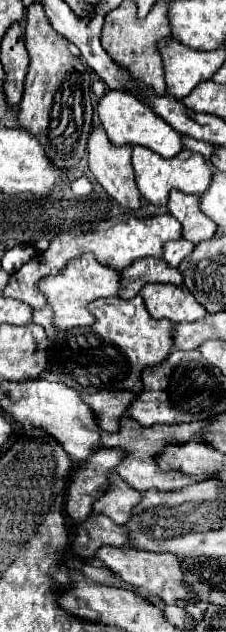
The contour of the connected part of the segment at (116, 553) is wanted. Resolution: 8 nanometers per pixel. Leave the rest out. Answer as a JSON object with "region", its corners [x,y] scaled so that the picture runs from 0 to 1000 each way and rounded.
{"region":[[[447,864],[420,873],[420,883],[438,883],[482,902],[500,902],[518,911],[535,911],[562,924],[704,943],[730,956],[783,956],[783,949],[845,946],[845,940],[854,940],[845,930],[819,930],[792,883],[765,880],[765,877],[695,877],[695,873],[677,877],[677,873],[597,870],[597,867],[571,867],[571,864],[527,864],[527,867]]]}

